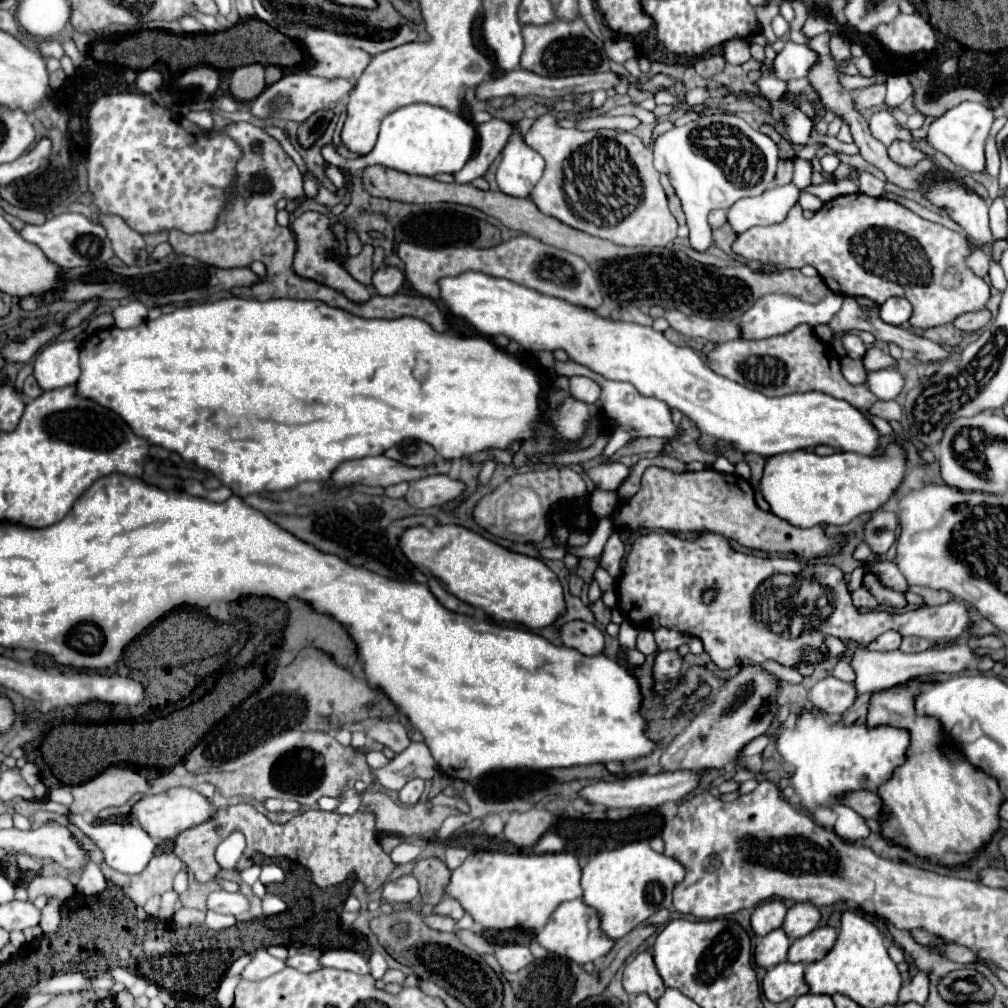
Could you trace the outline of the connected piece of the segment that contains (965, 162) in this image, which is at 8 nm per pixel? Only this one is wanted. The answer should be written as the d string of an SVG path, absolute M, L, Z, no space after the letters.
M961 102L931 122L927 142L931 142L935 150L951 158L957 166L971 172L983 172L983 166L985 166L983 150L985 150L985 140L987 140L993 120L995 116L989 106L983 106L979 102Z

